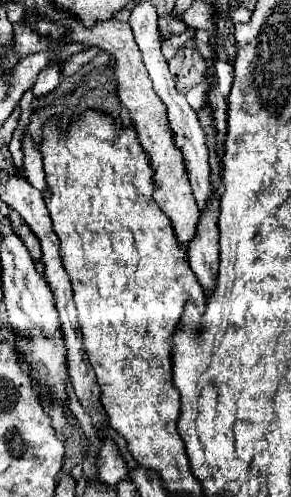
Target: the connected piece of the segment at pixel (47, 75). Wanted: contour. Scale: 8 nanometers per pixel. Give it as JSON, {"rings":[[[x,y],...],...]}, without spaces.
{"rings":[[[47,66],[47,70],[43,70],[43,74],[39,74],[35,86],[31,88],[35,98],[41,98],[49,92],[53,92],[61,82],[61,66]]]}

